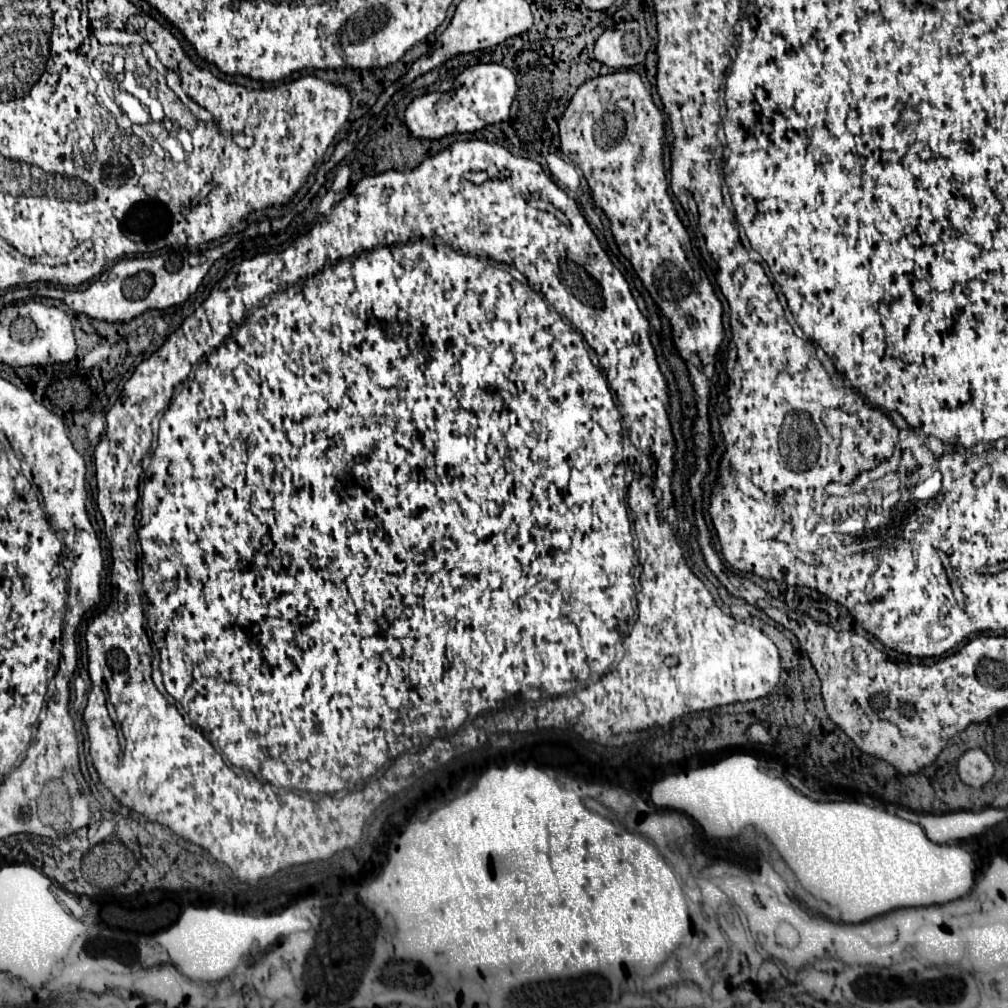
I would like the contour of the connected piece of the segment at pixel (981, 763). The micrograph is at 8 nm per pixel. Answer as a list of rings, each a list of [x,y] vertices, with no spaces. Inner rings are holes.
[[[971,749],[961,755],[957,771],[965,785],[981,789],[993,777],[993,763],[981,749]]]

